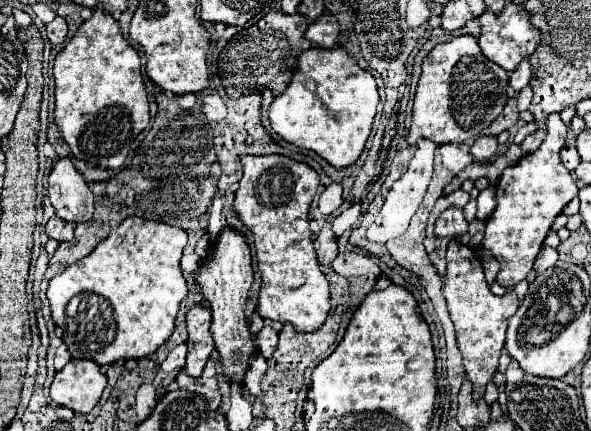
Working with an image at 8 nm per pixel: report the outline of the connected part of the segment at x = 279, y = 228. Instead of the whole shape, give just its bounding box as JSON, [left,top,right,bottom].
[234,156,330,332]

